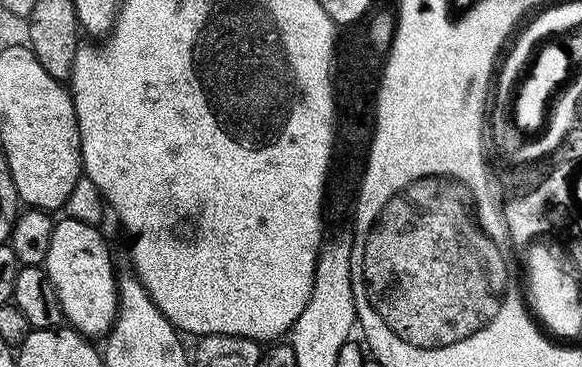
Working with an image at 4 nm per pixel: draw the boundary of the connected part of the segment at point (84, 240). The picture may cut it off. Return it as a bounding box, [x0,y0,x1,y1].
[43,216,118,336]

